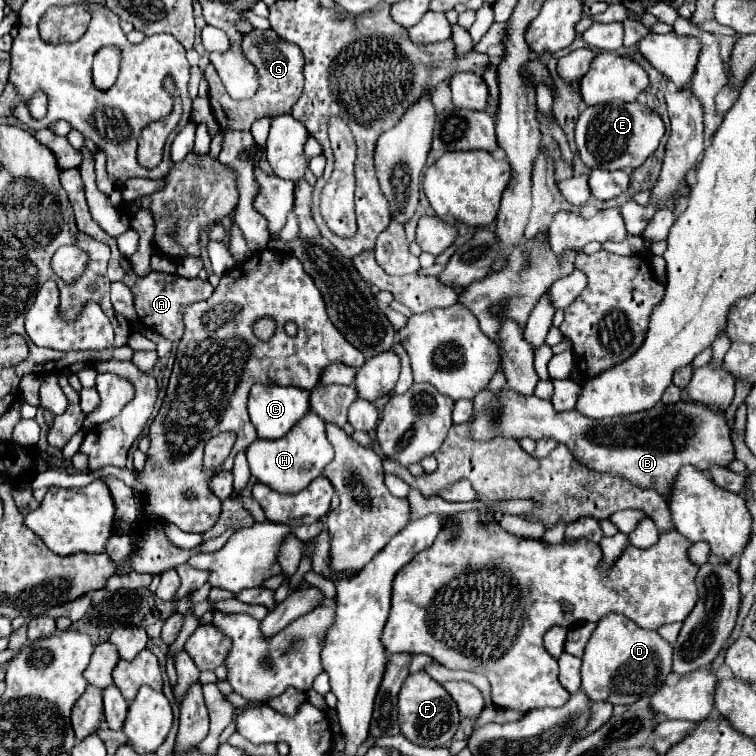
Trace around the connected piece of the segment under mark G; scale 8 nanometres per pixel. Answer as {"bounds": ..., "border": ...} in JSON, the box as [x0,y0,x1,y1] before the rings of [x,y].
{"bounds":[204,30,304,130],"border":[[[252,30],[252,32],[244,34],[242,54],[246,56],[246,60],[250,60],[256,66],[258,82],[260,82],[254,98],[250,98],[250,100],[234,100],[234,98],[230,98],[228,92],[224,90],[224,84],[218,78],[218,74],[216,74],[216,70],[214,70],[212,64],[208,64],[208,68],[204,72],[204,78],[210,84],[210,90],[208,90],[210,106],[212,106],[216,122],[220,124],[222,130],[224,128],[250,130],[252,122],[258,120],[258,118],[262,118],[262,116],[288,114],[290,108],[294,106],[294,102],[302,94],[304,56],[302,56],[302,50],[296,44],[282,40],[274,30]]]}

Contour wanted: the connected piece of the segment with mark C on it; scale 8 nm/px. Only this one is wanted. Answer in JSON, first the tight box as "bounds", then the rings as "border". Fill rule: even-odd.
{"bounds":[248,384,310,438],"border":[[[256,384],[248,402],[258,438],[282,438],[310,410],[310,392],[292,386]]]}

